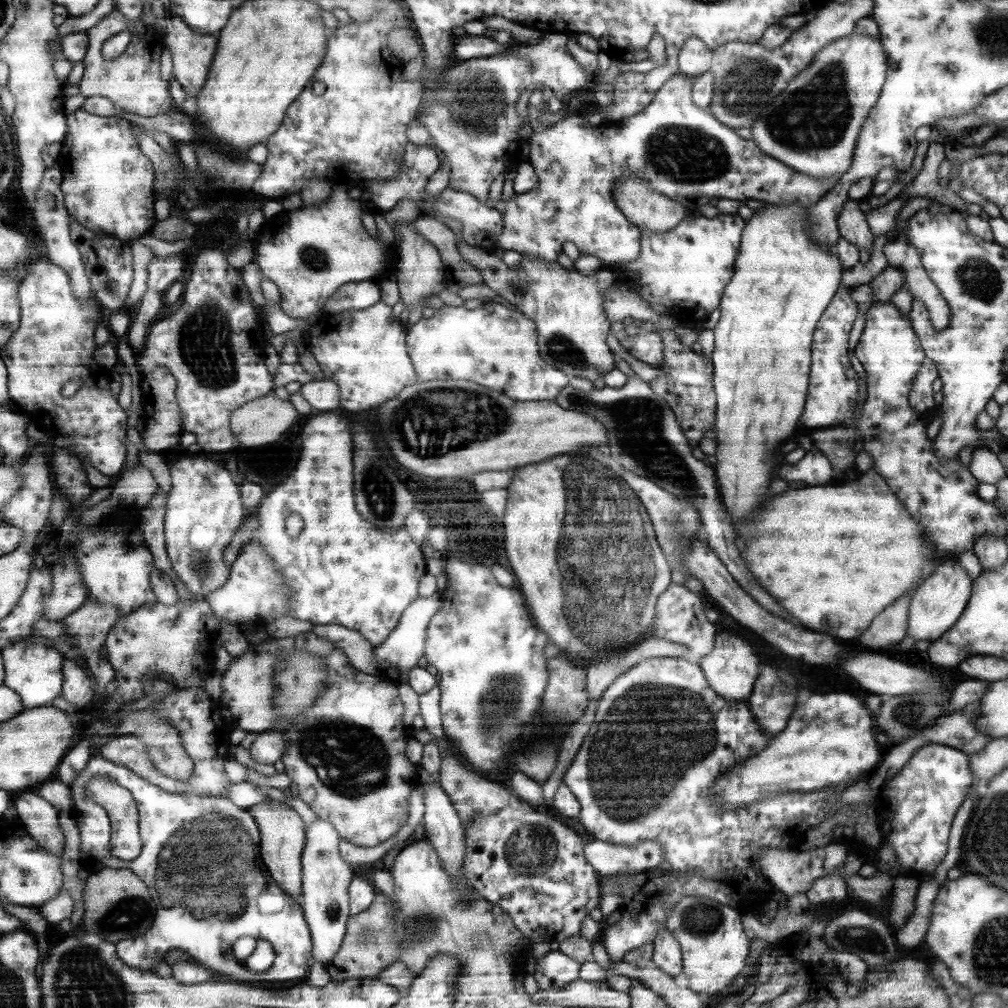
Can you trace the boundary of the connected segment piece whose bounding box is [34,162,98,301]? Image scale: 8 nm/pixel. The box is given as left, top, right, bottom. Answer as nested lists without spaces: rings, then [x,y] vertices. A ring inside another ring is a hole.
[[[55,162],[46,172],[46,178],[42,182],[41,191],[38,193],[37,210],[34,220],[38,218],[38,228],[45,234],[49,244],[51,254],[50,261],[58,266],[64,267],[64,270],[70,275],[72,285],[74,285],[74,294],[79,300],[97,300],[94,284],[86,266],[86,261],[80,247],[74,242],[71,227],[71,212],[67,207],[67,196],[63,191],[62,182],[64,181],[63,168],[59,162]]]

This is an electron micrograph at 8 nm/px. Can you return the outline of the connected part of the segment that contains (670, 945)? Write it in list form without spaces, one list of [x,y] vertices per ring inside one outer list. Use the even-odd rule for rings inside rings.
[[[666,928],[660,929],[653,940],[654,950],[652,964],[662,972],[675,977],[683,972],[683,954],[678,939]]]

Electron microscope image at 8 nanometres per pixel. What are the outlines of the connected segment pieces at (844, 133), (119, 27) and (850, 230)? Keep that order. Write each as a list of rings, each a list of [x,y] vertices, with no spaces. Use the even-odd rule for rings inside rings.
[[[856,31],[850,36],[834,40],[816,53],[810,66],[796,75],[780,95],[760,108],[761,115],[753,120],[750,127],[752,141],[758,145],[758,149],[762,149],[762,153],[782,161],[782,164],[789,165],[796,172],[816,178],[832,175],[840,178],[853,164],[853,154],[858,148],[858,135],[869,112],[881,96],[888,73],[887,52],[879,38],[858,34]]]
[[[120,9],[114,10],[110,16],[102,18],[98,26],[89,32],[91,39],[90,52],[84,60],[85,75],[81,83],[83,94],[90,96],[106,96],[114,104],[126,112],[138,114],[138,116],[156,116],[168,113],[172,106],[172,98],[168,92],[168,84],[160,78],[160,54],[164,50],[162,34],[159,30],[150,30],[150,26],[141,21],[130,24],[126,16],[122,16]],[[128,31],[132,33],[133,40],[129,42],[126,51],[116,60],[108,60],[105,57],[105,46],[118,34]]]
[[[847,196],[841,204],[837,218],[838,234],[858,248],[868,248],[871,253],[875,236],[865,213],[858,207],[859,203],[860,201]]]

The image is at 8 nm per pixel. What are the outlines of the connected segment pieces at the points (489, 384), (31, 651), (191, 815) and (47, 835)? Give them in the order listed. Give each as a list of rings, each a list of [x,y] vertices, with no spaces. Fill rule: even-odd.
[[[489,300],[474,310],[464,305],[444,305],[435,310],[429,319],[420,319],[406,329],[407,351],[413,360],[417,377],[420,381],[427,380],[468,380],[482,384],[486,388],[494,388],[505,393],[512,400],[550,400],[556,401],[558,394],[568,387],[571,379],[562,369],[547,362],[540,353],[537,344],[537,325],[529,317],[524,316],[516,308],[508,307],[499,300]]]
[[[20,641],[5,647],[1,652],[6,659],[7,681],[6,685],[22,695],[24,704],[28,709],[53,706],[58,696],[63,696],[65,683],[65,656],[52,645]]]
[[[101,753],[92,757],[86,771],[75,780],[71,787],[75,800],[72,815],[81,831],[82,866],[92,874],[108,868],[131,870],[148,887],[150,896],[158,904],[153,925],[142,938],[122,940],[117,944],[119,956],[126,965],[141,969],[142,973],[155,974],[154,966],[159,962],[164,962],[170,950],[182,950],[188,952],[192,958],[190,961],[195,965],[202,964],[203,968],[210,968],[222,978],[242,980],[244,984],[262,984],[262,988],[287,989],[306,980],[309,972],[308,960],[312,958],[313,953],[313,938],[310,938],[308,920],[304,920],[305,914],[302,914],[300,910],[301,905],[276,883],[269,868],[262,864],[258,825],[246,810],[242,810],[242,807],[238,808],[238,805],[224,795],[219,797],[196,796],[195,794],[186,796],[181,793],[166,792],[165,789],[150,784],[148,780],[142,779],[121,764],[108,760]],[[102,777],[110,777],[121,784],[122,788],[132,793],[137,802],[139,833],[143,849],[134,860],[125,861],[112,854],[113,822],[111,816],[107,808],[88,794],[90,782]],[[206,870],[214,870],[214,874],[222,870],[226,872],[226,876],[224,874],[214,876],[218,878],[218,882],[210,882],[206,878]],[[240,936],[252,936],[256,940],[266,940],[272,945],[275,957],[272,966],[266,972],[250,972],[245,961],[239,960],[232,953],[232,948],[229,948],[226,953],[222,952],[222,942],[232,947]]]
[[[35,789],[26,790],[23,792],[15,793],[14,806],[20,815],[20,819],[24,822],[25,826],[32,833],[32,836],[37,838],[37,841],[51,853],[63,855],[66,850],[66,834],[60,826],[60,812],[55,804],[46,800],[42,795],[39,795]]]

